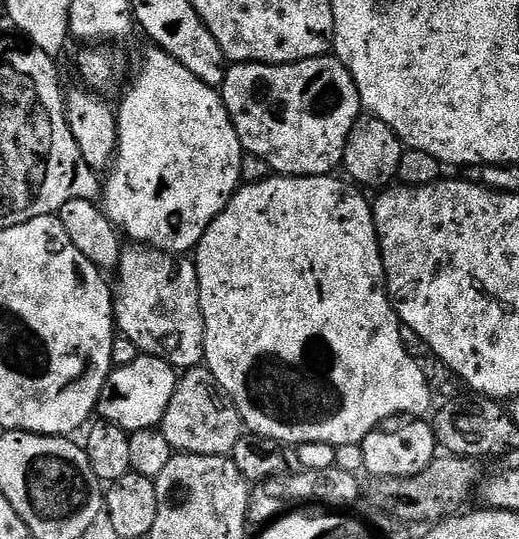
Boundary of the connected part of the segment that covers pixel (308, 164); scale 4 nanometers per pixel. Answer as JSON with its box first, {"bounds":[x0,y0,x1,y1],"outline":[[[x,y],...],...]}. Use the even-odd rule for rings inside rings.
{"bounds":[219,55,362,177],"outline":[[[336,55],[308,57],[287,65],[233,63],[224,70],[219,86],[235,131],[246,154],[254,153],[270,165],[272,172],[286,177],[324,177],[345,160],[349,132],[362,116],[361,96],[348,67]]]}

